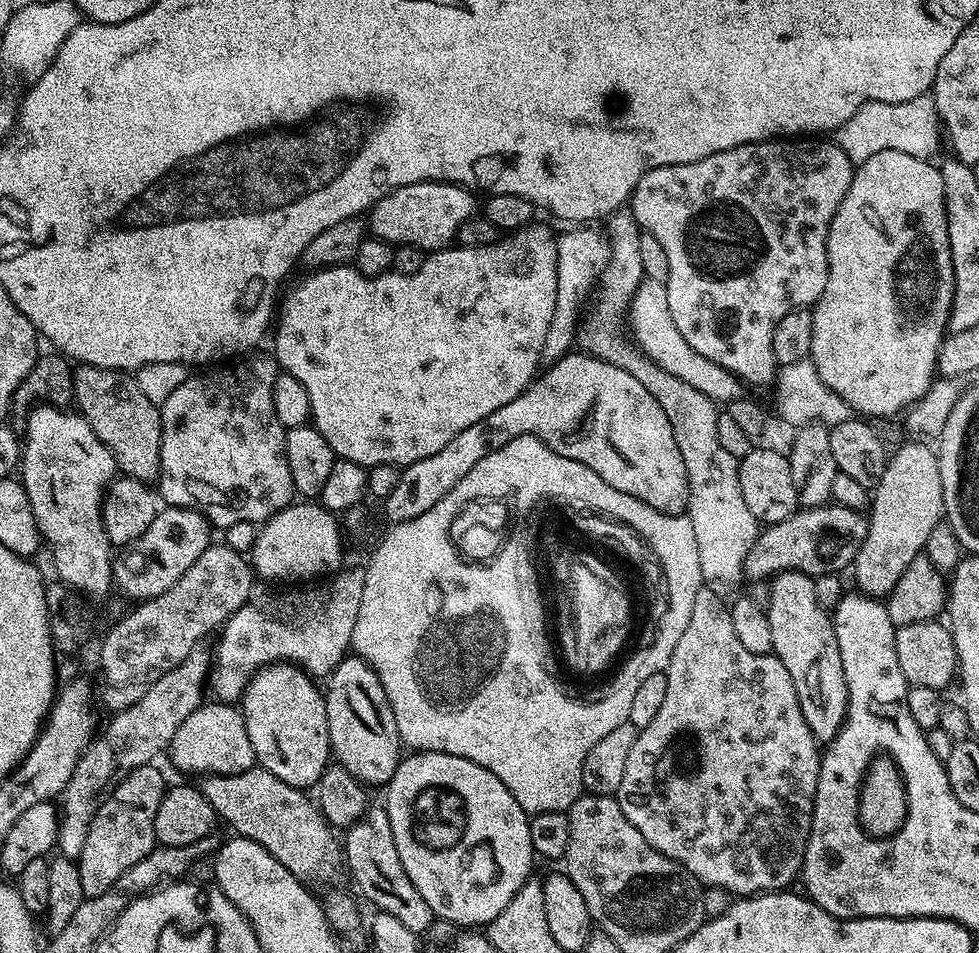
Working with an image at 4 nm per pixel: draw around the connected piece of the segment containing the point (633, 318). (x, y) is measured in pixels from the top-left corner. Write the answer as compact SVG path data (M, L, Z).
M643 279L638 290L632 295L632 302L626 311L626 324L632 327L631 339L635 347L652 363L674 378L682 378L686 386L694 386L694 390L702 390L706 398L715 400L717 405L727 406L741 395L742 382L730 370L718 366L718 362L710 362L686 338L682 338L678 326L674 326L674 318L670 318L670 302L666 298L666 285L657 280Z

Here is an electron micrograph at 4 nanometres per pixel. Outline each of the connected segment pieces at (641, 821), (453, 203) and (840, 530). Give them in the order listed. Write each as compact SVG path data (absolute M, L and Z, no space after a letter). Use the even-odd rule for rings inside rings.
M707 586L698 590L690 622L682 638L678 638L678 646L674 646L674 655L670 658L666 698L650 726L637 731L630 758L626 762L622 786L618 786L615 798L618 806L622 806L622 814L626 814L630 826L634 826L634 830L638 830L638 834L642 834L642 838L646 838L646 842L650 842L650 846L658 850L658 854L666 854L666 858L678 862L695 880L699 880L701 885L721 888L732 893L733 897L743 898L758 896L761 892L783 892L791 889L795 880L797 883L804 867L804 851L812 825L822 748L814 734L810 734L806 718L802 718L802 706L798 706L798 694L794 694L794 682L790 679L786 666L782 666L777 656L750 654L750 650L746 650L742 642L738 642L738 634L734 634L732 613L724 600L721 593L710 590Z
M438 180L402 186L372 205L366 216L366 228L371 235L393 246L413 244L425 254L439 252L449 247L460 227L473 218L478 208L475 199L477 197L462 185L441 184Z
M829 502L817 508L801 507L793 516L777 524L767 525L757 535L754 546L750 546L750 554L744 559L744 580L767 581L779 572L801 572L813 578L831 572L840 574L851 569L852 559L858 554L862 542L868 533L868 517L864 512L855 512L846 506Z

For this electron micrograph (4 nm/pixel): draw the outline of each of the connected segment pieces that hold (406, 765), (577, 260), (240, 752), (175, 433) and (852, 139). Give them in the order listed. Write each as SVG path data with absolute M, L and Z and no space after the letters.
M413 751L401 759L394 778L386 785L386 792L388 792L386 807L390 818L390 830L394 830L394 846L398 846L398 858L402 858L402 866L406 866L406 874L410 874L410 882L414 882L414 886L418 886L418 894L422 894L422 898L426 898L426 906L430 906L433 917L447 921L452 926L457 926L457 924L487 926L492 923L494 918L498 918L498 914L502 914L502 910L506 910L506 906L512 901L514 894L518 894L521 886L533 875L534 853L530 842L529 813L524 812L522 806L518 806L518 802L514 802L514 794L510 794L510 790L506 790L506 786L502 786L502 782L498 778L494 778L494 774L490 774L490 770L482 770L482 766L478 766L478 762L470 762L470 758L458 758L454 754Z
M572 226L569 232L560 232L556 249L558 250L558 298L554 302L554 318L550 322L550 330L546 330L546 342L542 346L539 367L541 369L554 366L564 356L573 351L578 340L578 325L582 320L580 307L584 299L597 287L604 267L608 265L611 245L607 235L596 226Z
M205 702L201 704L182 726L178 726L178 734L174 734L170 745L172 764L184 772L200 772L209 776L225 776L226 774L242 774L256 764L254 746L250 746L250 734L246 734L244 713L239 707L228 702Z
M252 352L228 365L225 365L222 370L218 370L219 368L214 368L205 372L206 374L200 374L196 376L196 374L189 375L188 380L186 382L182 382L182 386L178 386L178 390L174 390L174 394L170 394L170 398L166 398L166 402L164 404L159 405L160 409L160 417L162 418L162 450L160 451L160 474L158 477L158 496L161 501L165 505L171 506L173 508L194 508L197 512L200 512L206 519L208 520L209 525L213 529L223 530L225 528L229 528L230 526L234 526L234 522L250 522L251 524L260 526L263 525L264 521L269 520L271 516L274 514L278 514L284 508L287 508L289 504L293 503L297 499L296 495L296 487L294 486L294 482L290 478L290 466L286 462L286 438L284 437L284 433L286 429L282 426L282 422L278 422L278 414L274 414L274 382L280 373L279 364L276 362L276 359L273 355L266 354L258 354L259 352Z
M925 94L918 98L910 98L910 102L878 102L871 100L864 104L854 114L854 118L847 120L843 126L836 129L834 143L854 162L870 158L870 154L878 154L882 150L898 150L902 154L910 154L919 160L932 160L935 152L942 148L942 125L940 115L934 106L931 95Z

